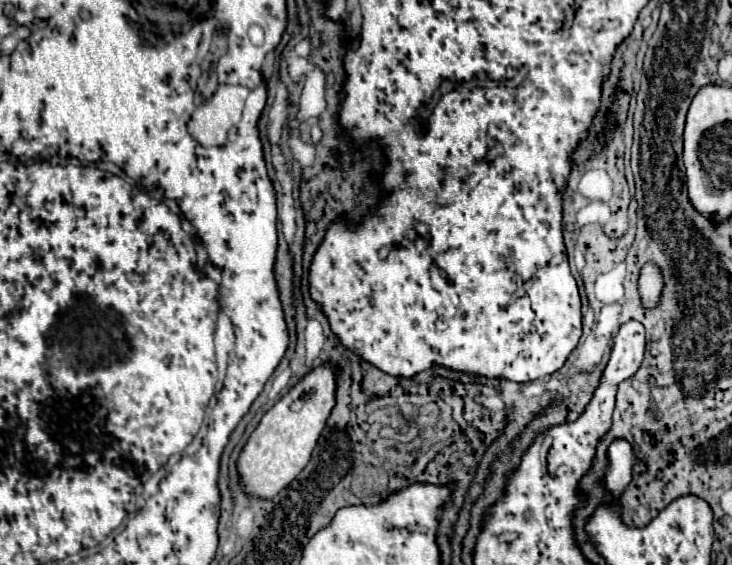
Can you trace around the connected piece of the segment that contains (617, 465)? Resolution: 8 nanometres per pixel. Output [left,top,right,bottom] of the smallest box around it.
[605,439,633,495]

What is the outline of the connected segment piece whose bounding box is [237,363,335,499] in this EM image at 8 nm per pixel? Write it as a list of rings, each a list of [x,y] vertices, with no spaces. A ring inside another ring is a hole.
[[[323,363],[313,371],[309,371],[285,397],[281,397],[263,415],[263,419],[247,439],[237,459],[237,471],[243,491],[259,499],[273,499],[281,489],[285,489],[307,465],[311,451],[317,445],[317,439],[325,429],[325,421],[333,407],[335,407],[333,365]]]

